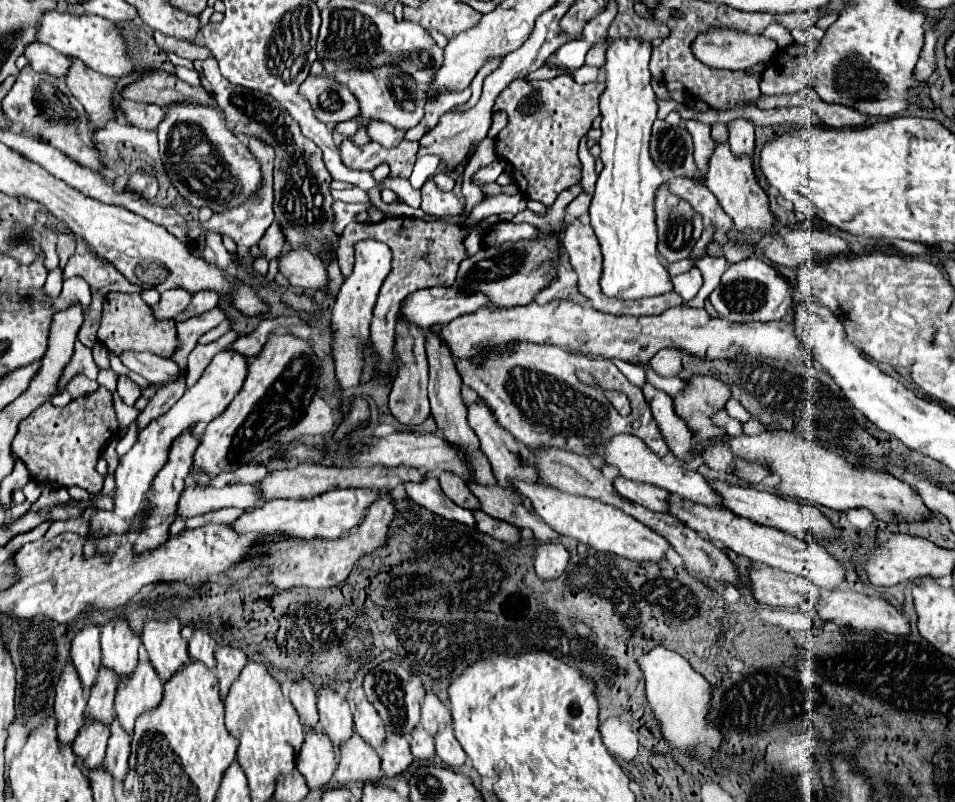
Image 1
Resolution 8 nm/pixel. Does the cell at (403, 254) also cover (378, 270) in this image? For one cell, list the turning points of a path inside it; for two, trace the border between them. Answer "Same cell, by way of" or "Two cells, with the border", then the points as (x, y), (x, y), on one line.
Two cells, with the border (375, 240), (381, 241), (390, 247), (393, 255), (390, 274), (386, 277), (377, 298)

